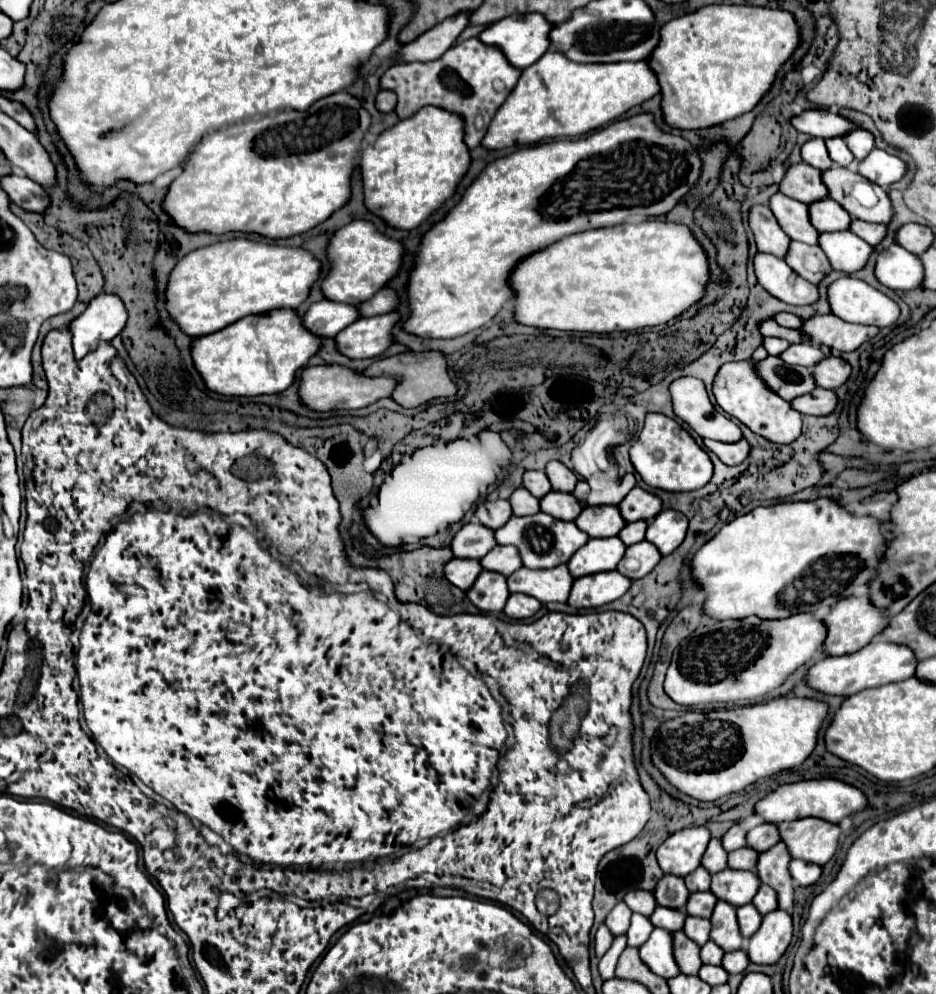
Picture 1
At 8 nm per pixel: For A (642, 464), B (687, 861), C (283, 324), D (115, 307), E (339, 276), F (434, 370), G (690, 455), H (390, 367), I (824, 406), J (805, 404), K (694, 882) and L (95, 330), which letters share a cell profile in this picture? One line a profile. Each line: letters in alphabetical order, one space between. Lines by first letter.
A G
B
C
D L
E
F H
I J
K

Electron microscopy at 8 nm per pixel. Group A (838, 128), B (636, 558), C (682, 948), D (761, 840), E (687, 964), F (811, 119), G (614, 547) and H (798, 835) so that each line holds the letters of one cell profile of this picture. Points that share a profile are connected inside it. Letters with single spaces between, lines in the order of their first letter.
A F
B
C E
D
G
H

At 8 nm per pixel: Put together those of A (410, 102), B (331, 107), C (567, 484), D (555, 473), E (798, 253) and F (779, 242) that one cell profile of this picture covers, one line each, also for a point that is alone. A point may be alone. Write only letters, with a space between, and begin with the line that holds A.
A
B
C D
E
F

